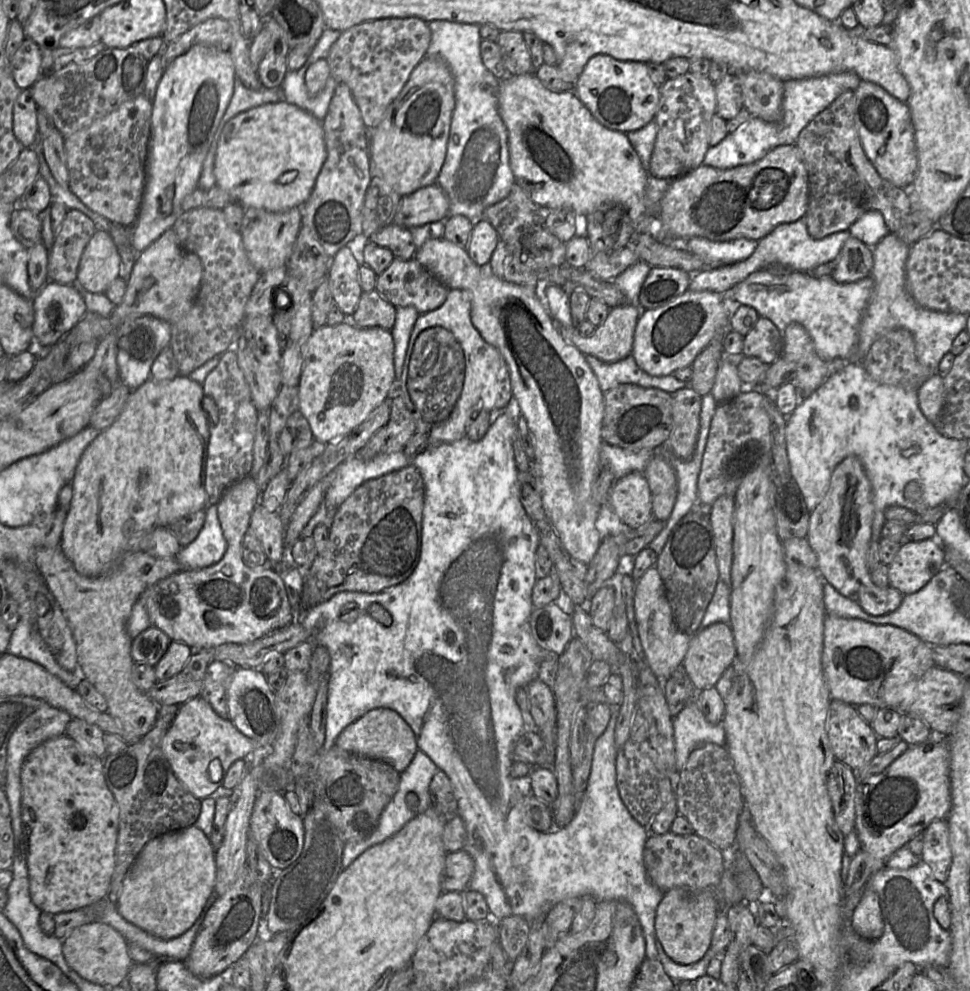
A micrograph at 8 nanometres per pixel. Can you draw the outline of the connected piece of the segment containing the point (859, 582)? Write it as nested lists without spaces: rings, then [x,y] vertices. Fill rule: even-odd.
[[[847,456],[833,470],[829,488],[823,500],[810,513],[807,540],[818,558],[817,571],[843,596],[856,602],[867,613],[881,616],[895,611],[902,603],[904,595],[891,587],[878,587],[871,580],[867,566],[868,547],[871,542],[871,526],[874,515],[871,483],[861,461],[856,456]]]

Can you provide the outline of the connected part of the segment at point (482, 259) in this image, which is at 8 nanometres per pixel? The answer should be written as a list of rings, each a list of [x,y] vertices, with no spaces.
[[[485,218],[474,221],[467,253],[471,260],[478,266],[489,264],[492,254],[500,242],[495,228]]]

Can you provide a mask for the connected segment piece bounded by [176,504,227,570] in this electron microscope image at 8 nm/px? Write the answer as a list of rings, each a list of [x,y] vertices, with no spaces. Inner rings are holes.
[[[208,504],[205,521],[197,537],[176,555],[182,569],[200,569],[221,560],[227,549],[216,504]]]

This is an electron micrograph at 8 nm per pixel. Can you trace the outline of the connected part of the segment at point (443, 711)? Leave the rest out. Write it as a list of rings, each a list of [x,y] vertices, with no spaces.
[[[511,401],[503,413],[490,425],[485,436],[479,441],[472,441],[467,436],[460,440],[441,443],[427,447],[413,458],[408,457],[403,451],[385,453],[371,460],[362,460],[353,455],[340,463],[329,475],[331,483],[323,497],[323,500],[309,522],[303,527],[301,537],[312,536],[314,528],[323,524],[330,527],[334,515],[341,504],[362,483],[369,479],[378,478],[385,474],[400,470],[409,464],[414,465],[420,472],[425,486],[425,498],[422,518],[421,552],[419,562],[413,573],[402,583],[388,587],[375,593],[343,591],[333,595],[329,600],[322,602],[307,610],[301,608],[301,595],[304,584],[304,571],[298,565],[288,564],[279,571],[283,579],[288,601],[294,612],[295,621],[310,632],[310,640],[314,645],[322,645],[330,654],[329,685],[327,695],[327,716],[325,726],[324,749],[335,745],[339,734],[349,724],[353,723],[368,711],[375,708],[390,708],[396,711],[411,727],[415,734],[418,749],[423,751],[445,772],[450,779],[458,802],[458,815],[465,823],[467,839],[464,850],[473,858],[475,869],[468,889],[481,893],[487,902],[490,917],[495,922],[500,922],[509,916],[522,916],[531,923],[535,919],[545,918],[548,912],[560,901],[569,897],[591,897],[597,902],[623,900],[631,904],[640,921],[645,938],[645,955],[647,959],[657,960],[655,917],[659,903],[665,892],[651,883],[646,875],[643,852],[645,843],[650,835],[649,829],[639,824],[630,814],[623,803],[618,786],[616,772],[616,757],[618,749],[615,745],[615,727],[619,715],[619,707],[612,707],[612,715],[609,723],[601,736],[596,739],[593,752],[591,772],[586,792],[580,802],[579,808],[573,820],[564,828],[553,827],[550,831],[541,832],[528,826],[522,819],[522,805],[526,794],[531,793],[531,787],[527,777],[516,779],[511,775],[511,767],[514,762],[514,746],[525,729],[525,721],[522,712],[516,702],[516,692],[533,679],[540,676],[540,663],[544,659],[544,650],[534,639],[530,629],[530,614],[534,608],[531,595],[536,577],[536,550],[539,545],[539,532],[534,521],[528,516],[523,507],[518,492],[517,473],[515,464],[513,442],[517,438],[517,419],[522,415],[518,403]]]

